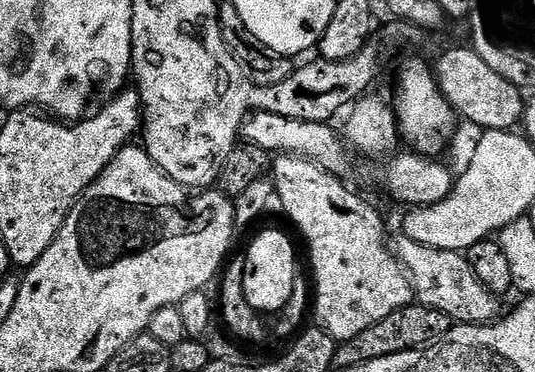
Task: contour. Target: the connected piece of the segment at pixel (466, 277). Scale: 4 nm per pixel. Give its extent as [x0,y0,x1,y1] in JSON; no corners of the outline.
[395,237,494,324]

